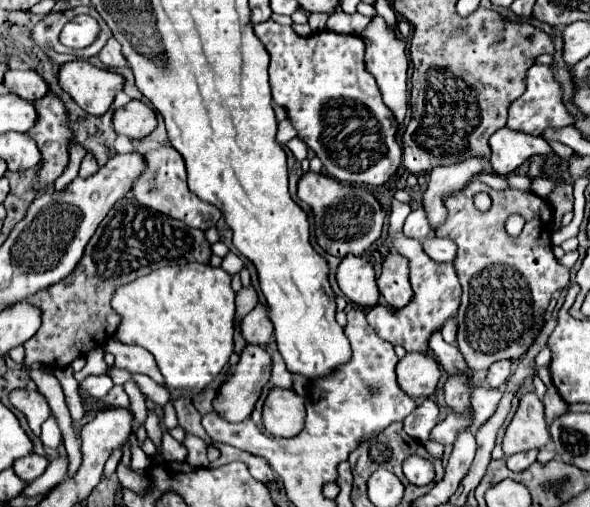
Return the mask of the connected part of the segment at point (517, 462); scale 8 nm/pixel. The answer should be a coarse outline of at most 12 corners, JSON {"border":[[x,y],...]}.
{"border":[[538,449],[506,459],[508,469],[524,471],[536,461]]}

